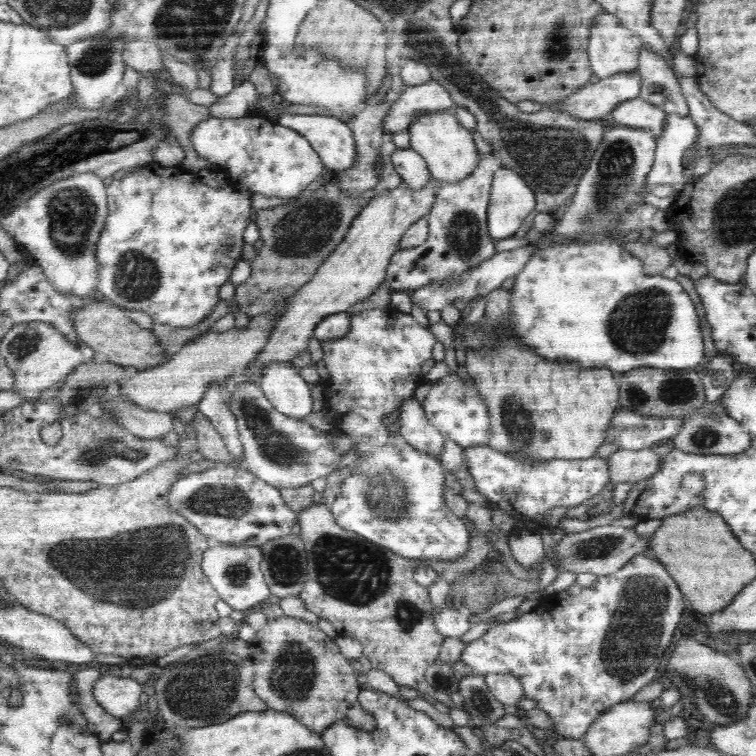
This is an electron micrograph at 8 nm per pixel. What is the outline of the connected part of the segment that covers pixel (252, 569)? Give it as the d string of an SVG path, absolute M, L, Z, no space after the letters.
M211 543L204 552L200 565L207 582L213 586L219 598L229 604L232 610L243 611L270 596L270 589L260 568L262 558L263 555L259 546Z

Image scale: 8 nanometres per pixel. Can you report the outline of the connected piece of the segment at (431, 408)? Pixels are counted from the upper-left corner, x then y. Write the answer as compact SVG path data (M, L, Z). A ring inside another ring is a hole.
M448 374L432 382L423 400L423 408L430 425L461 447L487 446L487 440L490 440L490 415L486 403L475 385L468 387L457 374Z

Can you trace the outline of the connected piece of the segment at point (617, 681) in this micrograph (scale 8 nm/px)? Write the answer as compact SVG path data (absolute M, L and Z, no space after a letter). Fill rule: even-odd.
M644 553L631 557L631 559L622 565L616 572L610 573L606 576L597 576L595 583L590 588L580 586L572 586L561 590L559 593L551 595L546 594L539 599L537 607L524 614L514 614L512 620L509 622L500 622L492 626L480 638L475 639L464 647L460 659L464 664L472 668L472 672L476 675L485 675L486 673L510 674L515 676L524 688L524 696L532 698L537 704L537 708L543 710L548 714L553 722L552 728L556 734L557 739L582 739L587 728L593 723L593 720L601 715L607 708L612 705L621 703L624 700L629 700L637 692L642 691L648 684L656 678L658 667L665 663L665 658L669 653L672 638L674 638L674 630L680 624L680 618L684 614L684 596L678 590L678 584L670 578L670 574L666 572L666 568L652 558L650 553Z

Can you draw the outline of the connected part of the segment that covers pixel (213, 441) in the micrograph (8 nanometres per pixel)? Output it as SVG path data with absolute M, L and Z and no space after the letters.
M197 412L192 421L194 421L194 430L198 433L198 451L206 457L206 460L224 465L235 460L235 457L223 444L221 435L215 430L208 418Z

